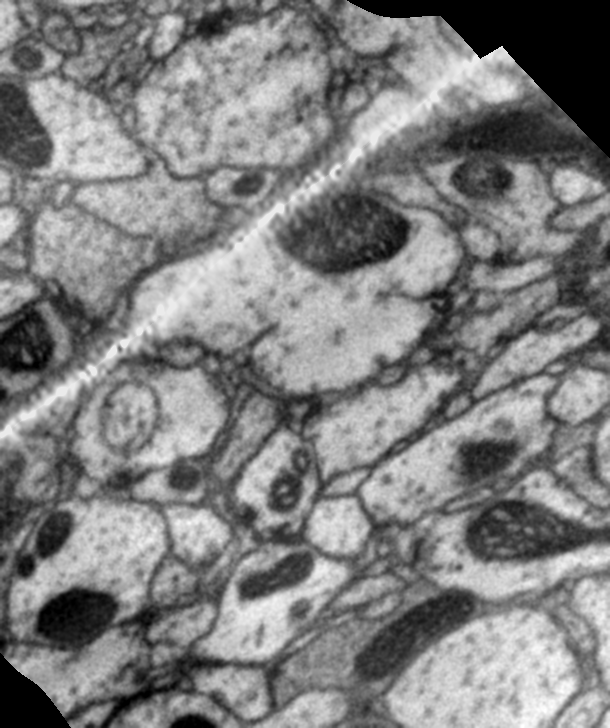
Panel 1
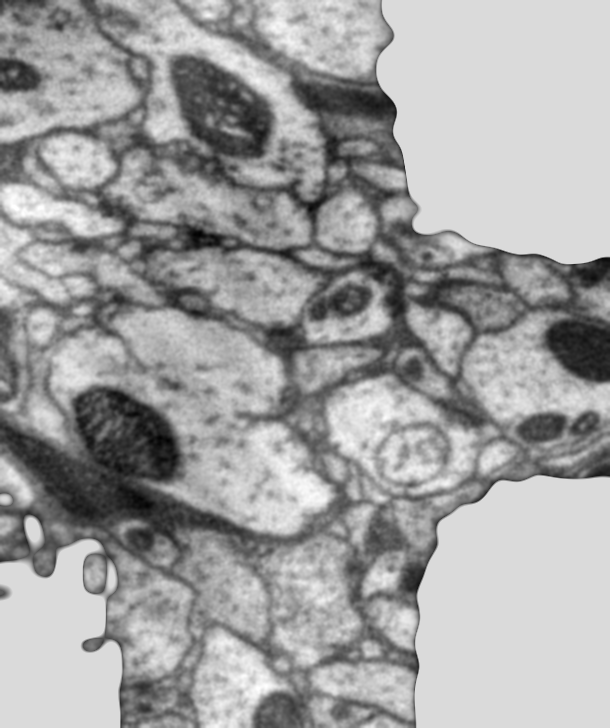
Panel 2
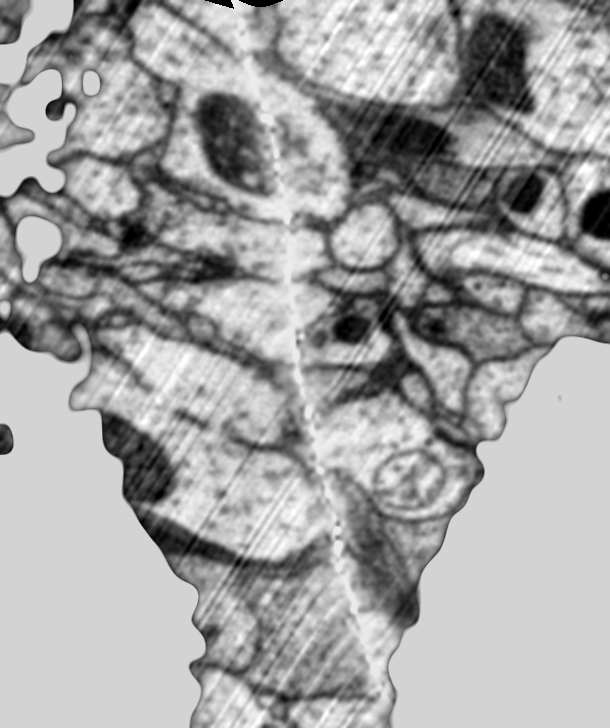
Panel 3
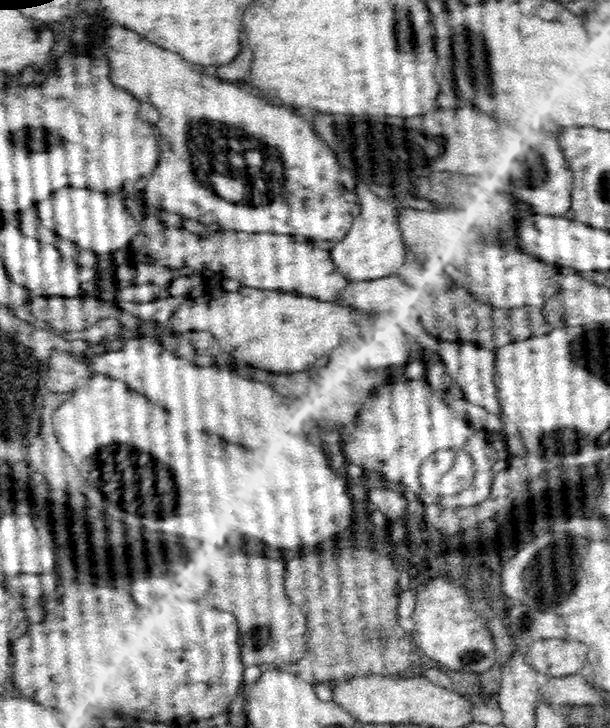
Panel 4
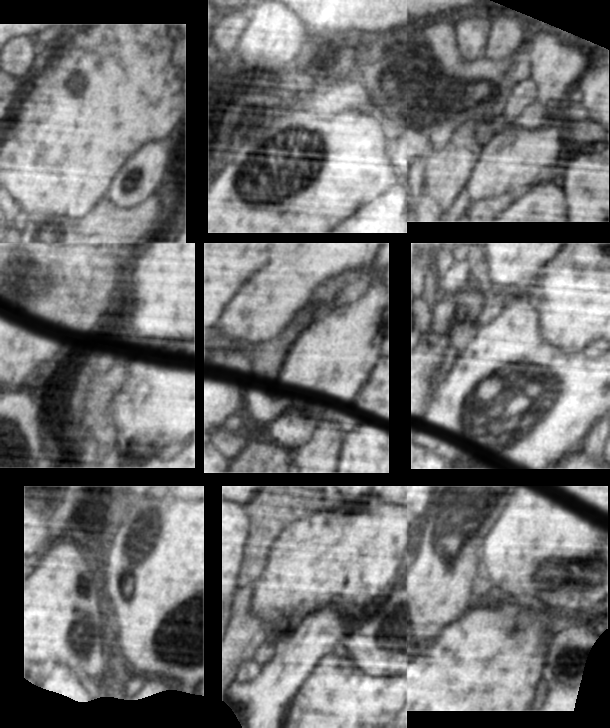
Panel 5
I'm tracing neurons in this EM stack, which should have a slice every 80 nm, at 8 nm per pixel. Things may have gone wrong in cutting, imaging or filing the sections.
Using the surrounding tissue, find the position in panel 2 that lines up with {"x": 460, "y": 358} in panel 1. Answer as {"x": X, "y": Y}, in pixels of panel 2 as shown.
{"x": 135, "y": 267}

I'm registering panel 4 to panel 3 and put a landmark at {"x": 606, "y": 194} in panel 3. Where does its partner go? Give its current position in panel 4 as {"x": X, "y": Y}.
{"x": 607, "y": 166}

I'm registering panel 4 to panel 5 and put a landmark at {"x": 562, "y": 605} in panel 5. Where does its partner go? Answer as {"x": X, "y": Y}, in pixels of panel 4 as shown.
{"x": 434, "y": 17}

